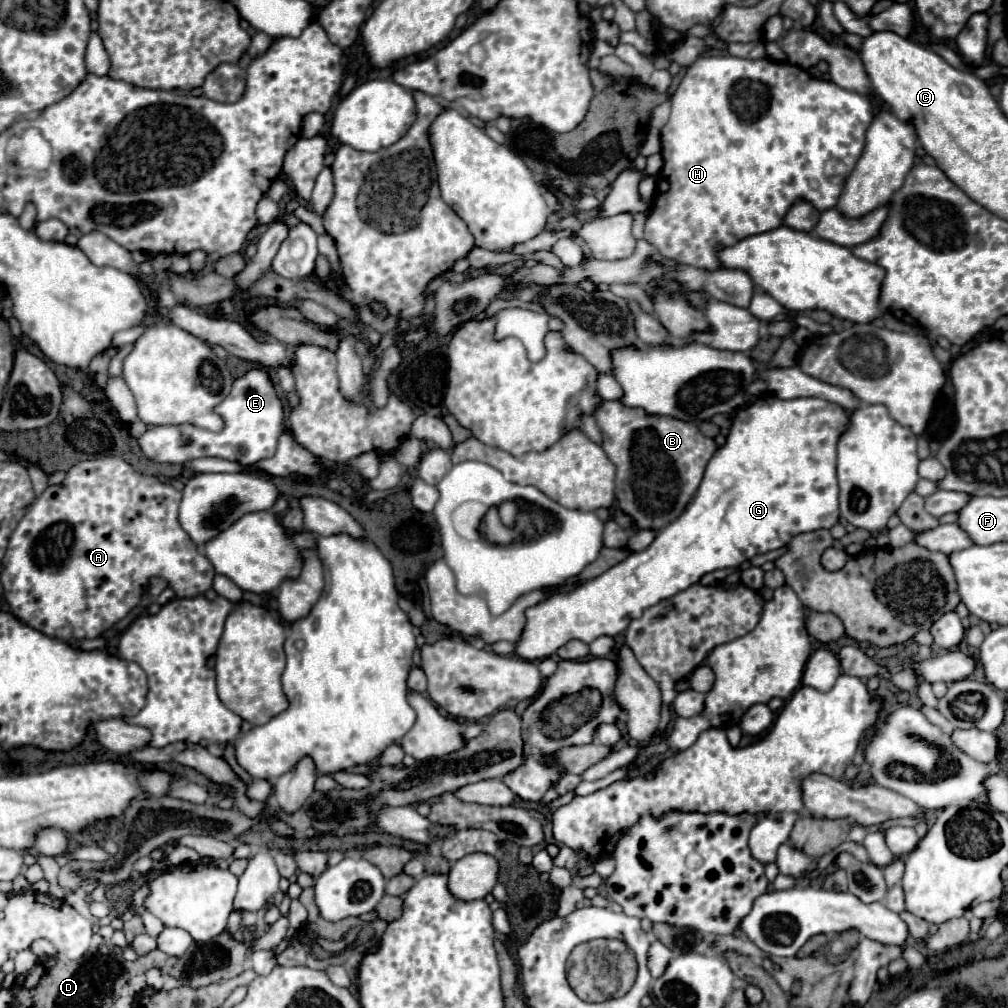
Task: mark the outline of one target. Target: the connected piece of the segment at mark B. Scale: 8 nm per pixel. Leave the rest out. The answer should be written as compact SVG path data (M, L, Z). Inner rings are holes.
M605 401L597 409L595 419L603 433L603 449L617 467L619 509L631 517L635 531L661 531L685 511L701 483L709 457L717 451L717 443L705 437L695 423L649 415L621 401Z

